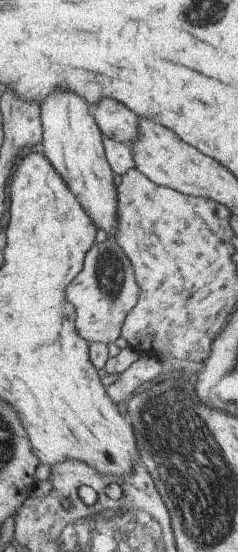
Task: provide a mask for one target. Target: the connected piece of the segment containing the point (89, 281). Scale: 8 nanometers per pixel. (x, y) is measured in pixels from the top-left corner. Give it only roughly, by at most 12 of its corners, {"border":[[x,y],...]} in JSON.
{"border":[[94,242],[65,288],[76,333],[111,344],[139,294],[117,243]]}

